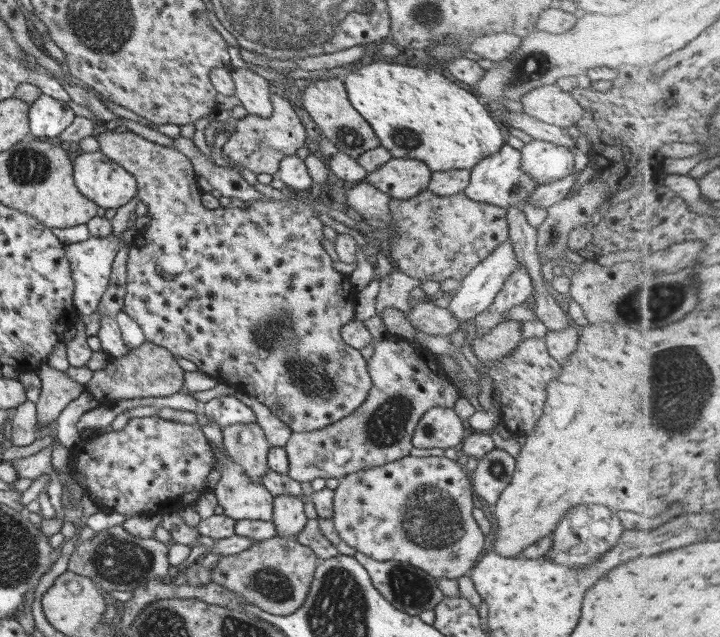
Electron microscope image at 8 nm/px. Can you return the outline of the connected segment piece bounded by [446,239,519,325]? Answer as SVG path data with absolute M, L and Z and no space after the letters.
M508 239L497 244L497 246L483 259L477 263L463 279L459 282L457 292L453 294L446 309L451 312L453 318L457 318L459 323L465 324L466 320L474 319L481 311L485 311L493 302L494 296L501 290L503 281L509 278L519 267L519 262L515 258L515 252L511 248L511 242Z

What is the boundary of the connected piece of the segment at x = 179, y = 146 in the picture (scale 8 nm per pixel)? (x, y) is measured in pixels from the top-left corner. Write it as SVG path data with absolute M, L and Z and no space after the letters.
M179 136L172 140L173 148L181 152L185 158L189 158L195 176L203 176L213 190L219 191L221 200L225 201L229 197L237 198L244 203L253 202L253 200L269 200L265 194L255 191L234 169L220 168L213 161L209 161L194 146L191 139Z

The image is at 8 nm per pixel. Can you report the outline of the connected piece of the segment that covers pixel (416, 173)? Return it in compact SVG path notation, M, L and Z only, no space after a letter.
M391 157L366 173L365 182L391 199L405 200L427 190L429 177L431 170L420 160Z

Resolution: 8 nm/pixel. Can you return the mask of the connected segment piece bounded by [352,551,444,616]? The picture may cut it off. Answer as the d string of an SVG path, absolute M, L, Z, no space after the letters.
M357 551L352 557L366 570L371 584L381 593L381 596L385 597L385 600L389 601L397 610L408 614L408 616L417 616L423 610L435 608L444 597L444 594L437 587L435 577L429 576L425 571L409 563L397 562L397 560L379 562Z

